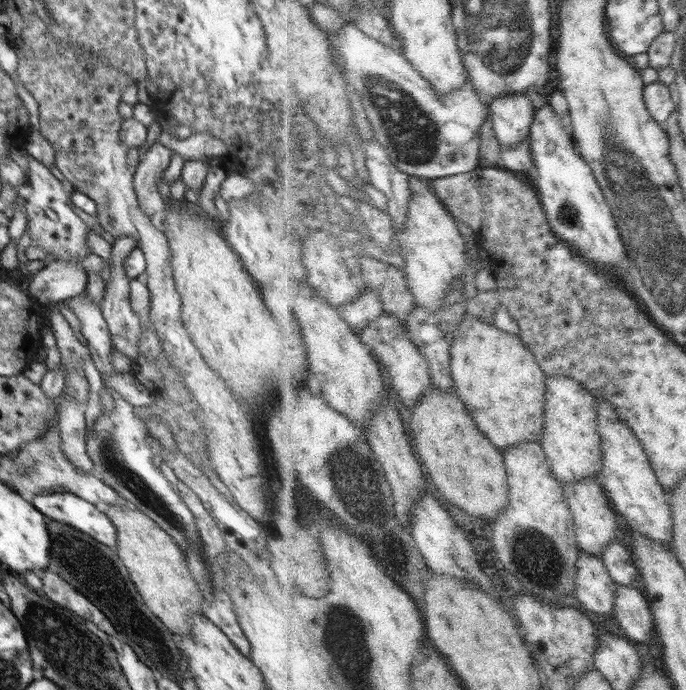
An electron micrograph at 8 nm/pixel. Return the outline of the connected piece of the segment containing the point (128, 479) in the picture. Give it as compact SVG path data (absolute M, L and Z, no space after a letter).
M104 384L104 389L115 398L115 408L107 414L101 414L96 419L93 431L87 431L87 453L93 464L93 473L106 483L124 500L133 505L133 508L147 514L160 528L163 528L178 543L187 560L189 571L203 594L203 608L208 610L209 602L213 599L212 573L209 562L205 560L202 539L200 538L194 515L176 494L156 466L152 463L155 451L146 442L148 434L144 420L137 416L134 406L124 401L122 396L111 387Z

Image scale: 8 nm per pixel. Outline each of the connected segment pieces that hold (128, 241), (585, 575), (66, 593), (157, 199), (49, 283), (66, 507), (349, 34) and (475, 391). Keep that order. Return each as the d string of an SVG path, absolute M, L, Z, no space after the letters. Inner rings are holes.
M122 236L117 238L112 247L110 282L106 285L105 295L99 308L107 322L109 331L111 332L111 343L120 353L131 359L132 372L135 375L138 365L136 358L140 352L140 334L142 334L142 325L139 316L131 309L129 303L130 282L131 279L124 272L125 258L130 255L132 250L136 249L136 240L134 236Z
M581 548L581 558L579 558L579 577L577 598L582 602L583 606L596 614L602 616L612 616L615 614L617 608L617 592L619 584L614 580L614 577L610 574L610 569L605 563L603 558L588 552Z
M48 568L43 570L40 577L43 582L42 593L48 599L58 602L61 607L81 616L84 620L92 620L100 630L104 630L109 636L119 636L109 618L58 573Z
M155 142L146 151L144 159L139 161L134 178L133 187L140 202L142 213L152 218L156 212L165 210L165 200L158 193L158 182L163 178L163 172L168 168L173 157L173 151L161 143Z
M67 260L48 263L30 279L32 298L40 303L47 300L58 303L77 297L86 290L88 278L78 266L78 263L67 263Z
M70 493L34 495L31 503L44 516L69 524L94 540L117 548L117 528L101 506Z
M346 22L337 35L329 36L333 52L345 58L347 78L362 95L370 122L377 130L377 138L388 149L394 164L404 172L423 178L441 179L472 172L482 165L481 136L491 104L470 80L464 88L442 96L434 85L410 62L402 46L391 47L366 34L356 22Z
M467 315L456 333L452 346L453 377L457 384L457 392L463 402L478 420L480 428L490 436L501 450L509 450L511 446L525 442L541 442L545 437L547 394L549 394L549 377L534 351L530 351L523 337L502 330L497 322L488 322L481 316Z

